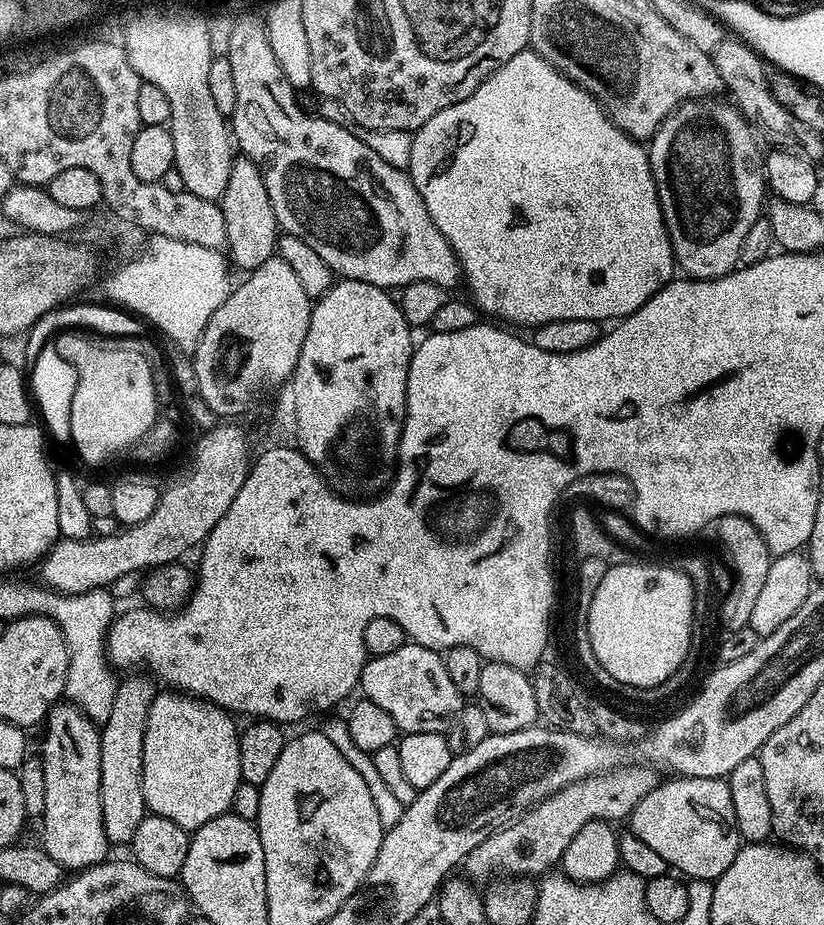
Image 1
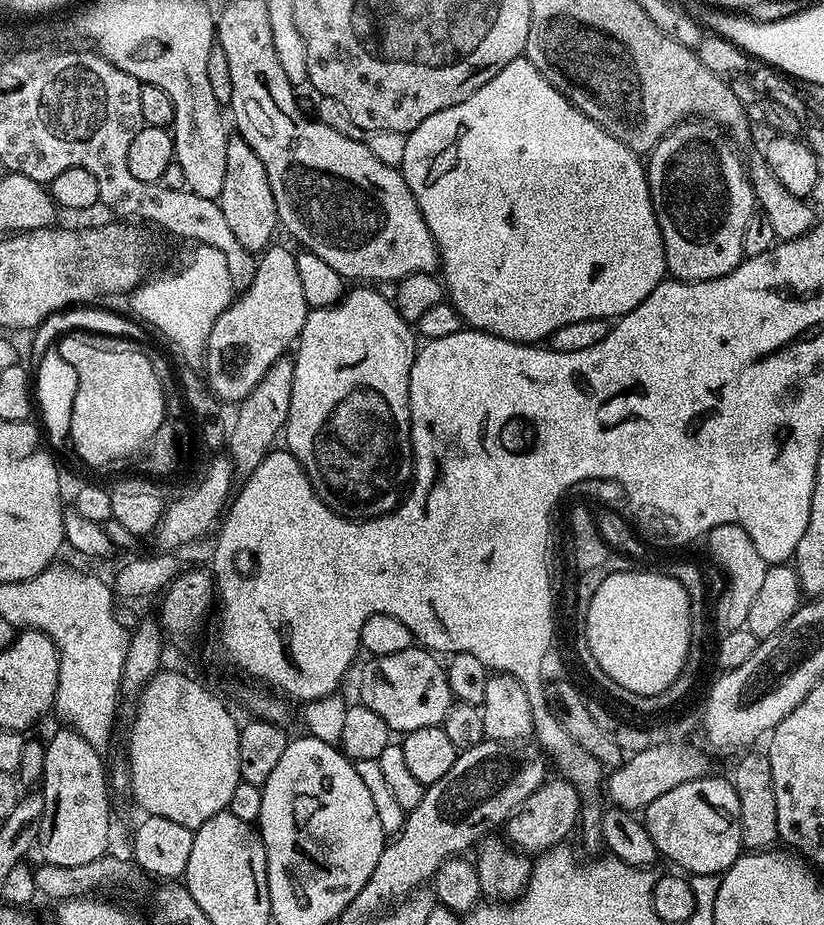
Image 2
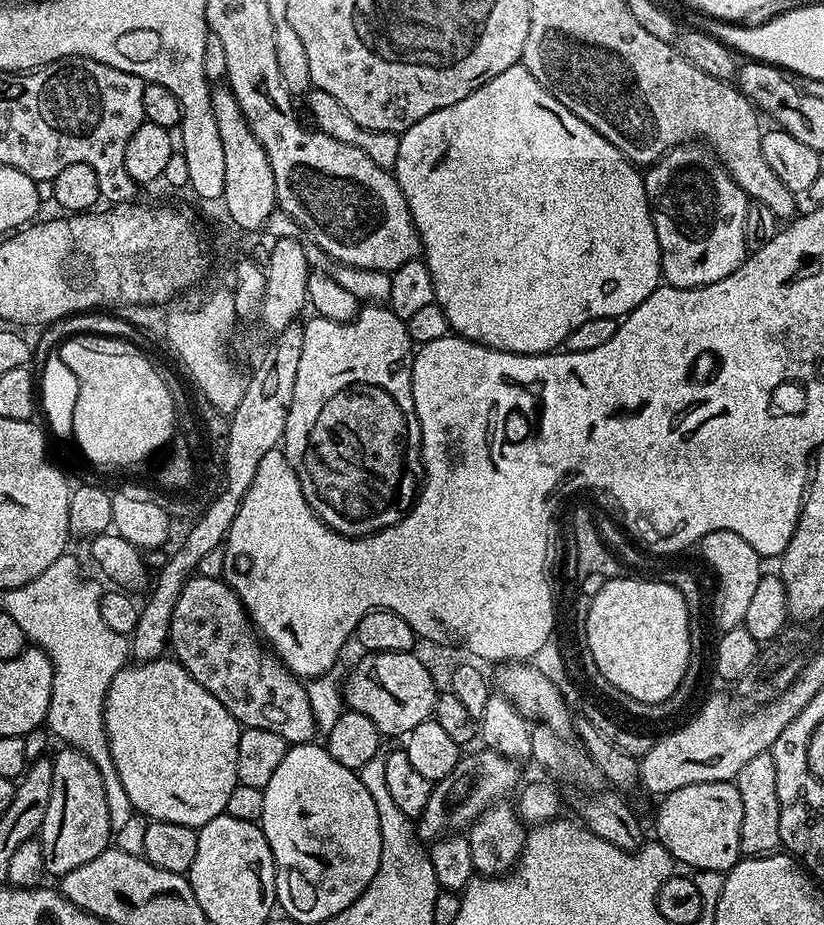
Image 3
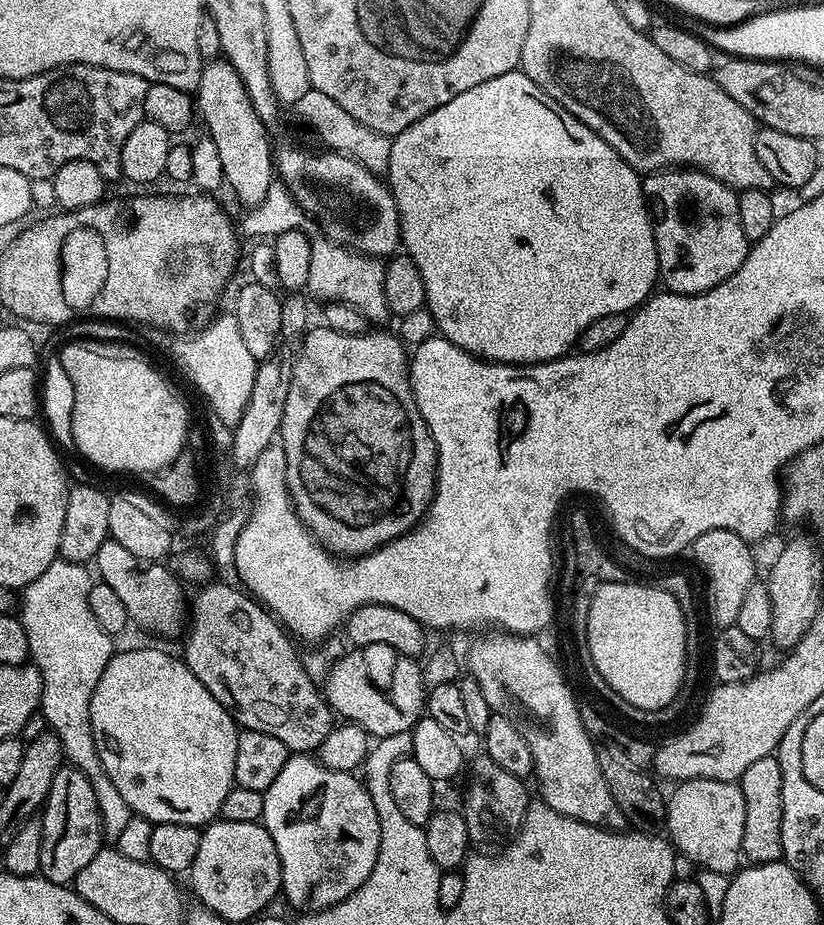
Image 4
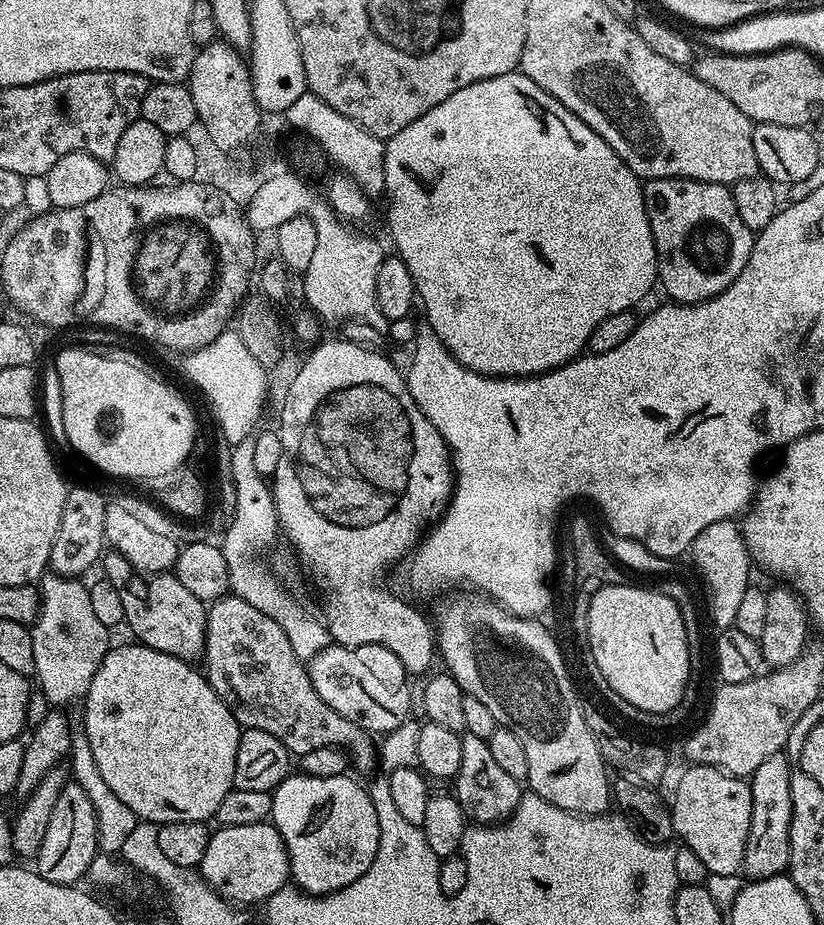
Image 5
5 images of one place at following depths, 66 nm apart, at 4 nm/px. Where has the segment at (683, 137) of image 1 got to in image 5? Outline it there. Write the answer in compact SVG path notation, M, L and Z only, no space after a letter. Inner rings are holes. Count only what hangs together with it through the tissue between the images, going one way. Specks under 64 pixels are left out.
M678 176L662 178L661 180L650 180L644 184L644 205L652 221L652 237L656 247L658 284L659 287L664 287L664 292L668 295L665 297L669 301L677 304L700 304L704 300L709 300L718 294L722 294L722 290L726 290L726 286L730 286L734 282L734 278L738 278L738 274L742 274L742 266L746 266L746 258L750 258L754 233L746 226L746 222L742 222L742 218L738 218L738 210L734 210L734 198L731 191L725 185L707 184L701 180L681 180Z

